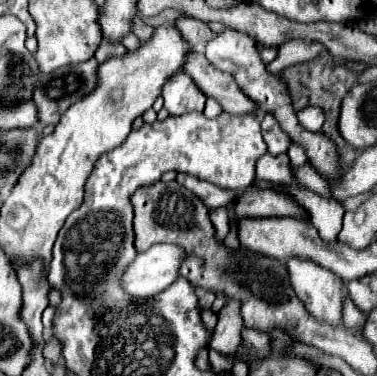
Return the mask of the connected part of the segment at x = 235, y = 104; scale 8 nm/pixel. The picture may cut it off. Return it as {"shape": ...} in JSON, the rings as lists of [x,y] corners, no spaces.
{"shape":[[[190,49],[184,61],[184,71],[194,79],[200,91],[206,97],[216,99],[224,107],[224,111],[240,115],[256,111],[256,105],[252,105],[250,99],[240,91],[232,75],[212,67],[210,61],[204,57],[204,53]]]}

